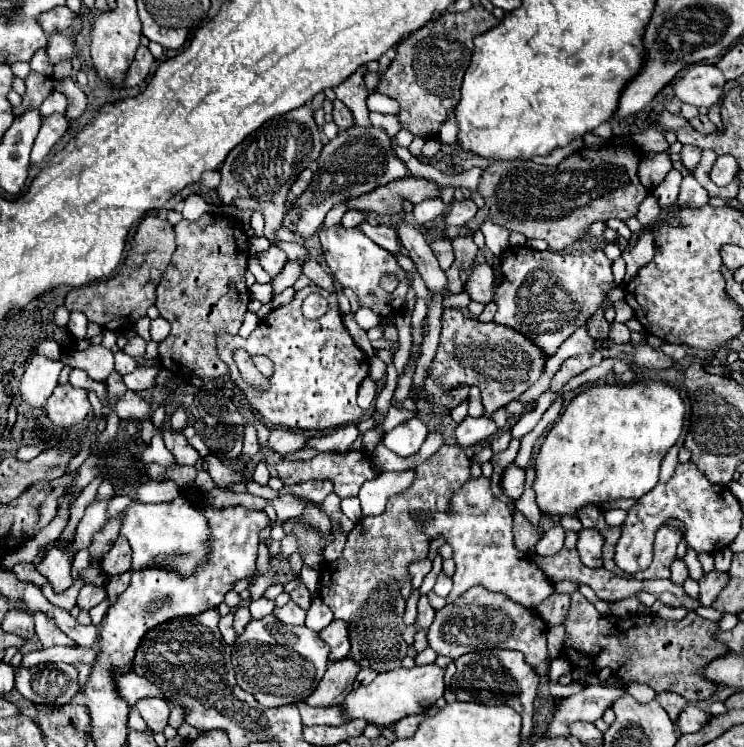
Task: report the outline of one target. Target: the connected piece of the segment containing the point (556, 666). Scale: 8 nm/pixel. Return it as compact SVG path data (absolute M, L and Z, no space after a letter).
M559 656L555 658L550 665L549 679L551 684L558 683L559 677L563 674L571 673L574 665L570 665L568 658Z

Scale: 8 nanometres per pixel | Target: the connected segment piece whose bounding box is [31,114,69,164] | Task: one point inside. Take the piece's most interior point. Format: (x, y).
(54, 127)

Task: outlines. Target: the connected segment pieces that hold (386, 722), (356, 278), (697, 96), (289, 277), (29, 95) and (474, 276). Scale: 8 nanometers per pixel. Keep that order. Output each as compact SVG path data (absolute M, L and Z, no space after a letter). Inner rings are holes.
M437 664L415 666L411 670L401 668L401 670L393 670L389 674L379 674L369 686L353 690L345 698L345 702L343 702L345 714L349 720L365 718L369 724L375 724L375 726L385 726L385 728L393 726L397 720L433 706L435 700L439 700L443 696L443 690L445 690L443 676L445 676L445 668L439 668Z
M333 226L329 230L321 228L319 236L321 236L321 246L323 246L323 258L327 262L327 268L333 276L333 280L343 288L351 288L359 300L359 306L373 310L381 318L391 318L391 316L403 312L407 282L405 282L405 278L401 278L403 276L401 266L397 264L397 260L391 252L377 246L373 240L369 240L357 228L349 228L349 230L345 230L341 226ZM383 274L395 274L399 278L399 284L393 292L385 292L381 288Z
M695 64L677 82L675 96L685 104L713 106L719 102L727 80L715 64Z
M289 260L289 262L283 266L283 270L279 272L279 276L275 276L275 278L271 280L273 294L279 294L279 292L283 292L285 288L293 286L293 282L299 278L299 274L301 274L301 262Z
M31 72L25 80L25 86L27 86L27 92L23 94L23 104L13 110L15 116L25 112L25 108L29 108L29 106L41 106L43 100L55 90L55 80L51 76Z
M477 264L471 268L469 280L465 284L471 300L481 302L481 304L489 304L495 300L495 274L493 268L487 264Z

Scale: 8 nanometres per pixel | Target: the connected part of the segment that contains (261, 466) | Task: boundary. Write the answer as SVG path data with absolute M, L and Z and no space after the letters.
M261 460L257 466L255 466L255 470L253 470L253 476L251 476L251 480L253 482L257 482L257 484L267 484L269 482L270 474L267 468L267 462L265 460Z

